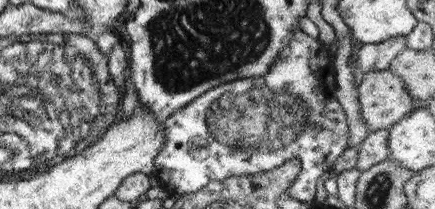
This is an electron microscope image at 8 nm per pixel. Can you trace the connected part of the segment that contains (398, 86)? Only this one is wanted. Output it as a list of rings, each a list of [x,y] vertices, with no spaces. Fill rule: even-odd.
[[[387,69],[382,71],[369,70],[364,73],[360,85],[356,87],[356,95],[358,95],[358,111],[369,132],[380,131],[380,129],[388,130],[400,121],[401,117],[412,112],[413,99],[404,89],[402,79],[398,75],[390,73]]]

